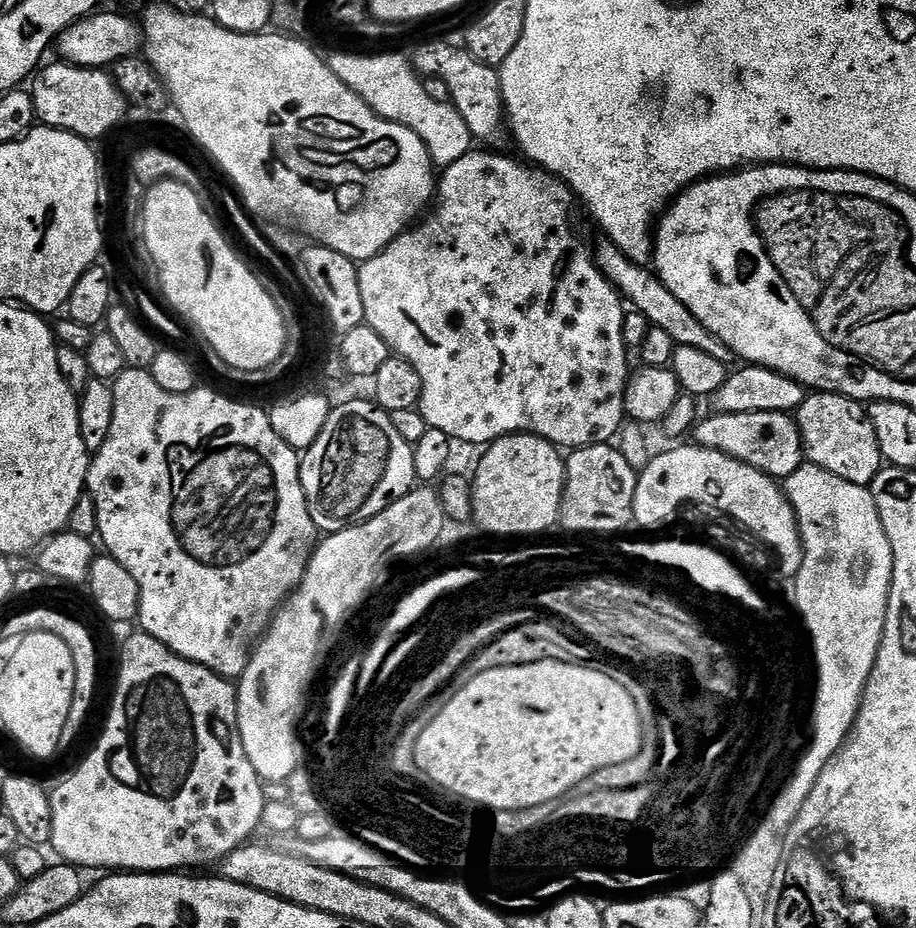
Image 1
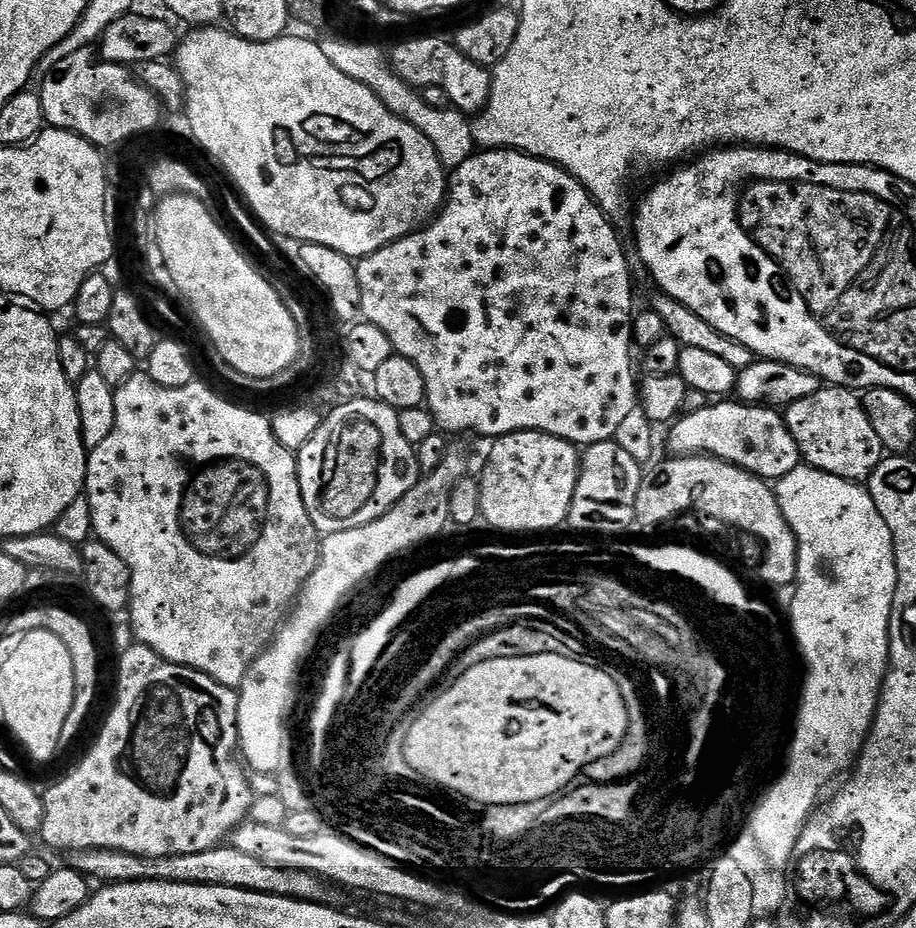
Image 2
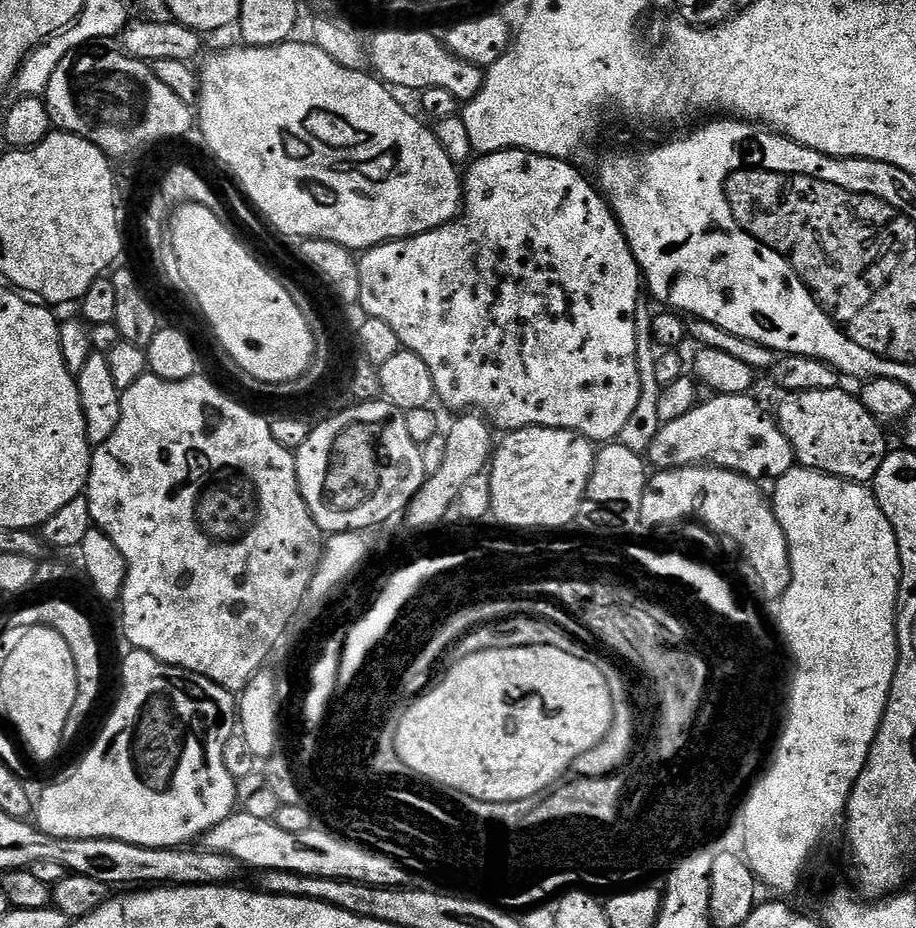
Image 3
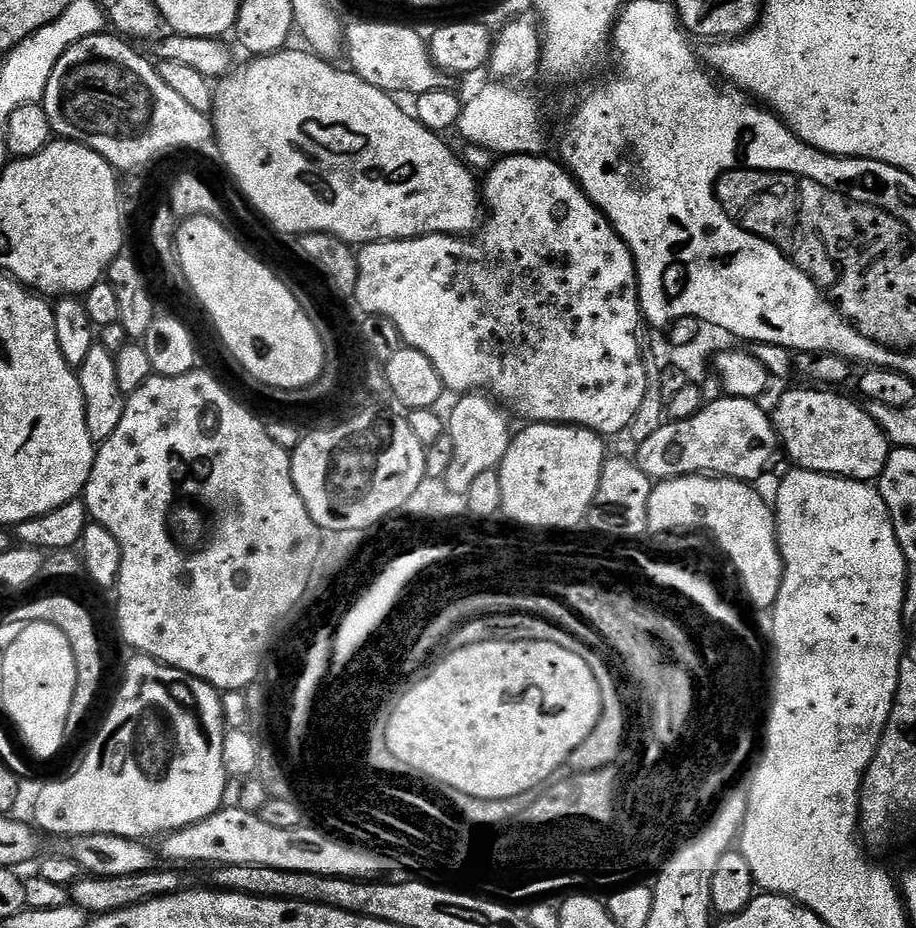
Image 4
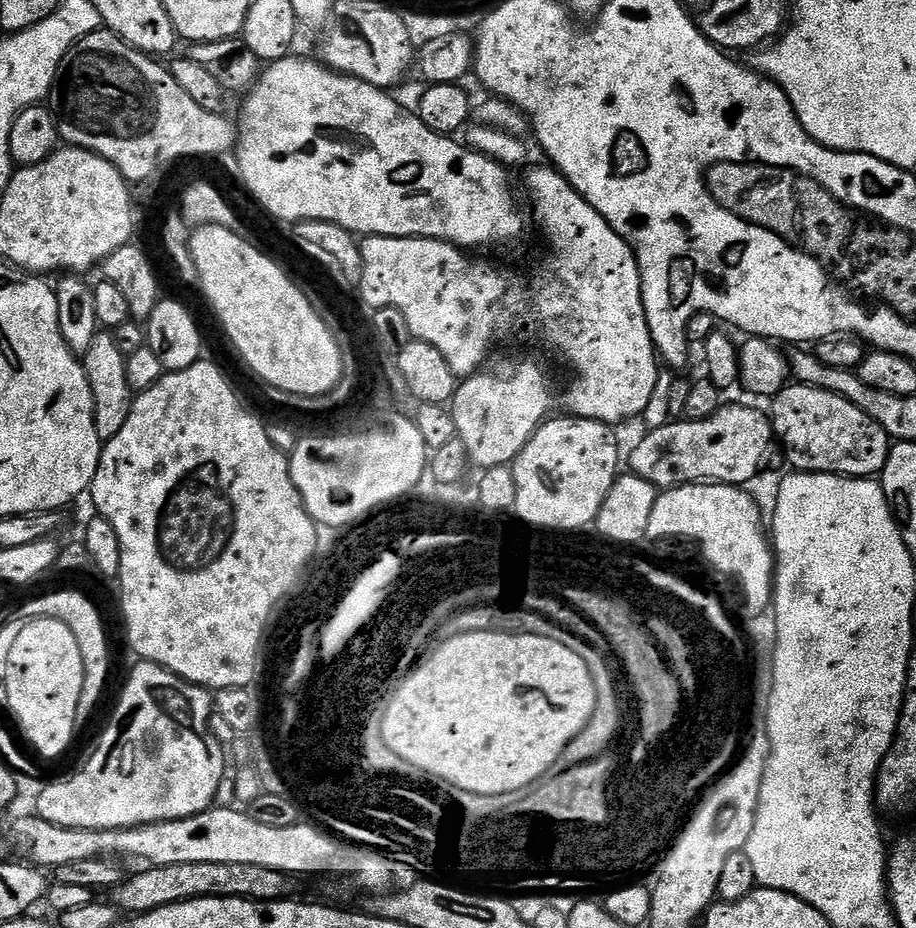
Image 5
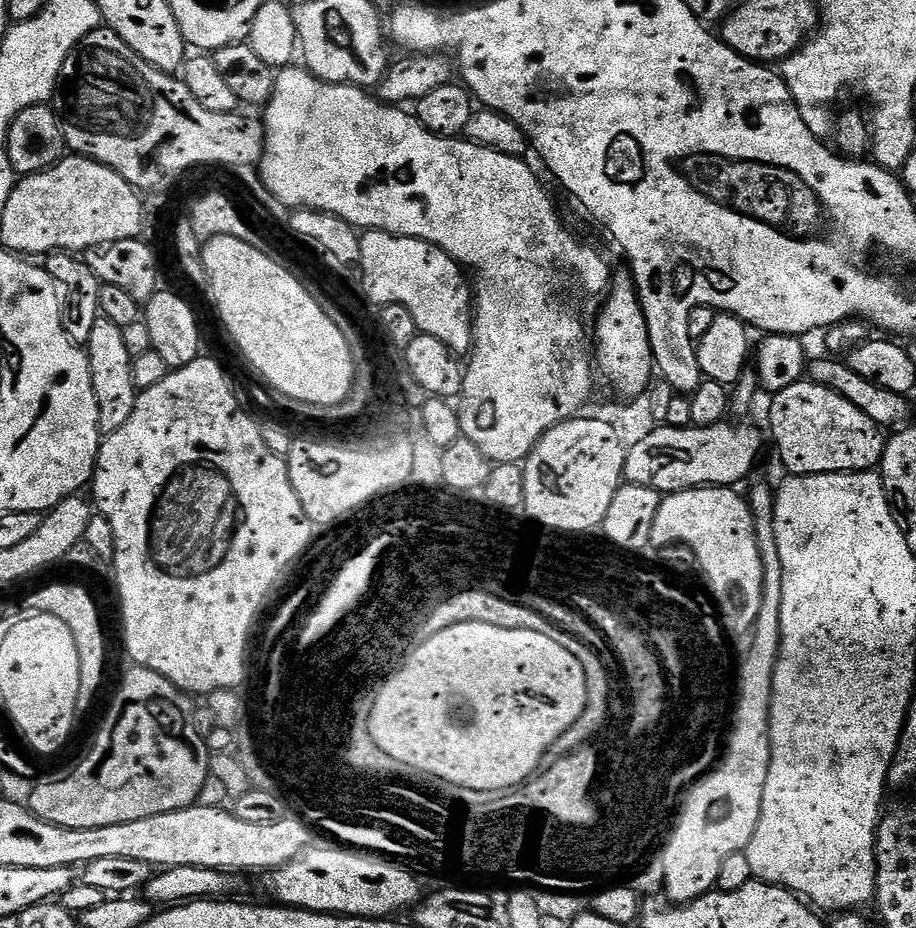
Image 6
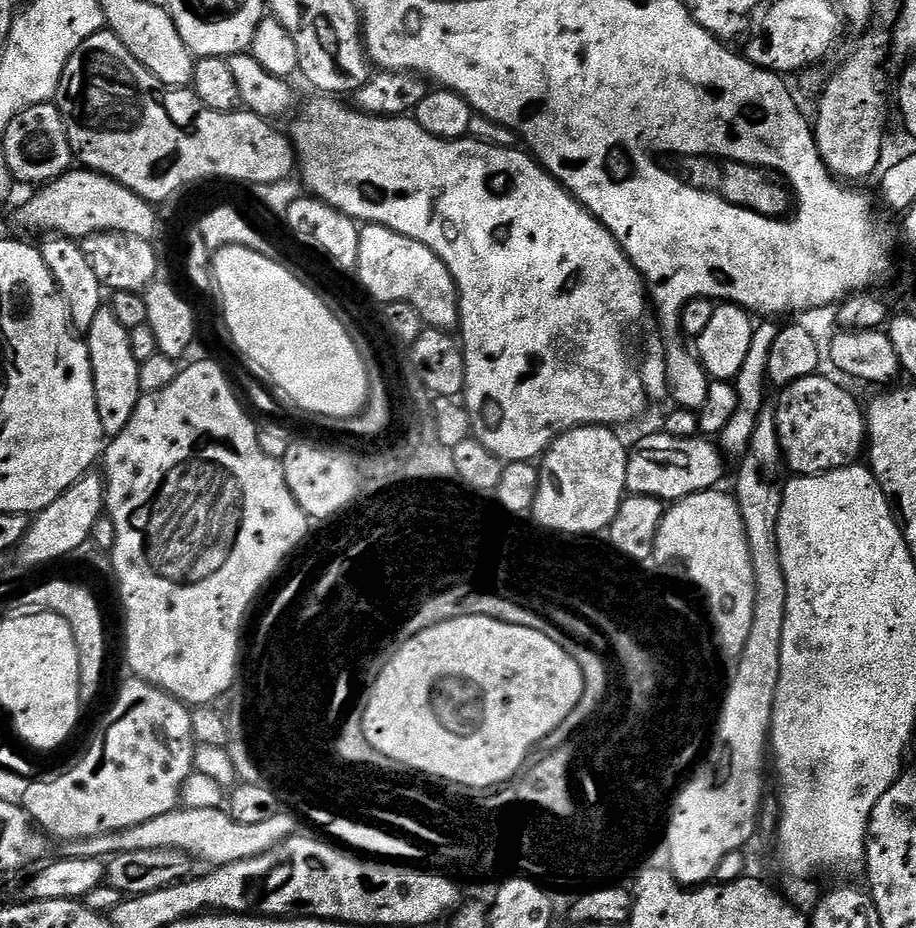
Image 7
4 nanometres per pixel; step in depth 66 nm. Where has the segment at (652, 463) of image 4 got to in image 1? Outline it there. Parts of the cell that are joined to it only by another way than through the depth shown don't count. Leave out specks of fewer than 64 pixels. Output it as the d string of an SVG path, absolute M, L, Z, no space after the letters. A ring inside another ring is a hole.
M755 412L754 414L708 414L695 425L695 443L701 448L717 448L722 454L734 458L743 464L754 466L758 471L765 472L767 476L783 482L794 470L805 463L804 443L800 440L800 427L795 419L786 412Z

